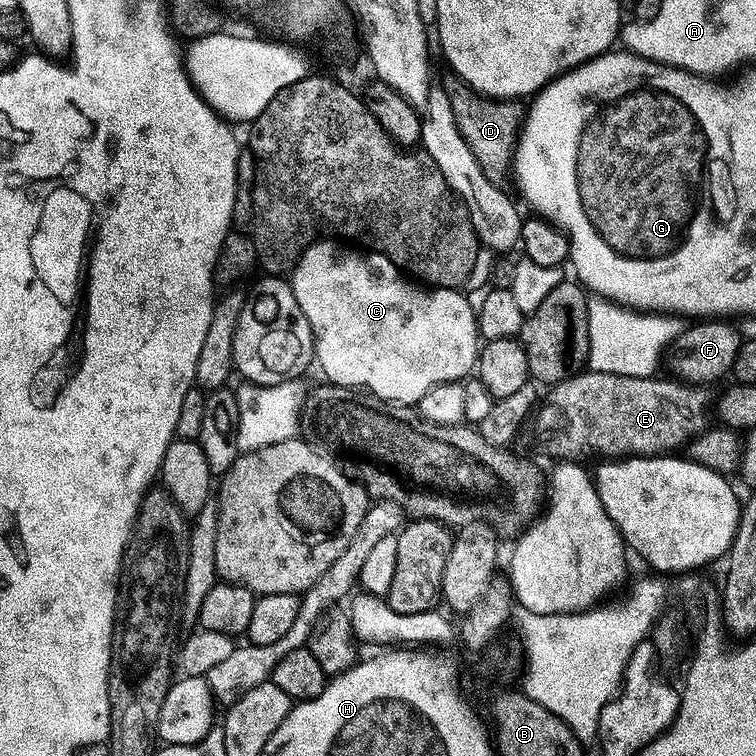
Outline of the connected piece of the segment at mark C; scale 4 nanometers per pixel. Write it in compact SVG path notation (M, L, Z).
M340 242L311 244L292 269L290 283L316 335L315 363L318 368L320 364L329 385L363 390L396 406L414 406L439 384L455 384L477 371L482 347L478 312L463 291L421 286L379 252L357 250Z

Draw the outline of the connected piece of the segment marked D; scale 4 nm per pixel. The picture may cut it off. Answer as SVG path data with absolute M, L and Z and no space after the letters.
M454 74L442 81L443 90L451 100L457 126L464 140L468 142L482 172L494 185L505 187L509 183L510 173L515 161L516 143L520 129L527 116L527 107L523 101L493 100L473 91L464 80Z

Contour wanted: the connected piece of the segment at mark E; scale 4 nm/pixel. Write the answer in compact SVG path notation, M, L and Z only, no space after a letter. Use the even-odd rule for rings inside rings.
M591 370L581 371L575 376L571 376L568 380L563 380L560 384L551 385L550 391L543 397L542 403L539 405L538 411L535 413L536 420L536 436L540 439L540 444L544 448L548 448L548 452L560 462L576 462L580 456L604 456L600 458L660 458L665 454L676 454L680 447L691 445L692 441L698 436L703 436L709 431L708 412L710 416L710 400L708 404L708 396L703 387L685 384L676 378L667 378L668 380L660 380L661 378L630 378L629 376L619 376L618 374L602 374L601 372L593 372Z

